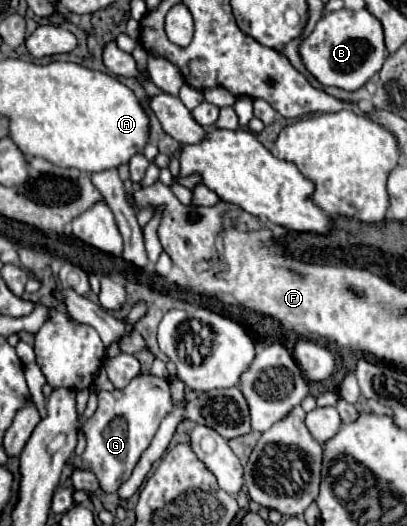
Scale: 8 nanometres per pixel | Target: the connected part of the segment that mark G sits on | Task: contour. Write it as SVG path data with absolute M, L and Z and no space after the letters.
M150 373L134 377L124 389L98 391L98 409L82 425L86 449L80 457L74 457L70 465L92 471L106 493L116 493L118 487L132 475L140 455L150 445L162 419L172 413L172 409L174 399L168 379L160 379Z

